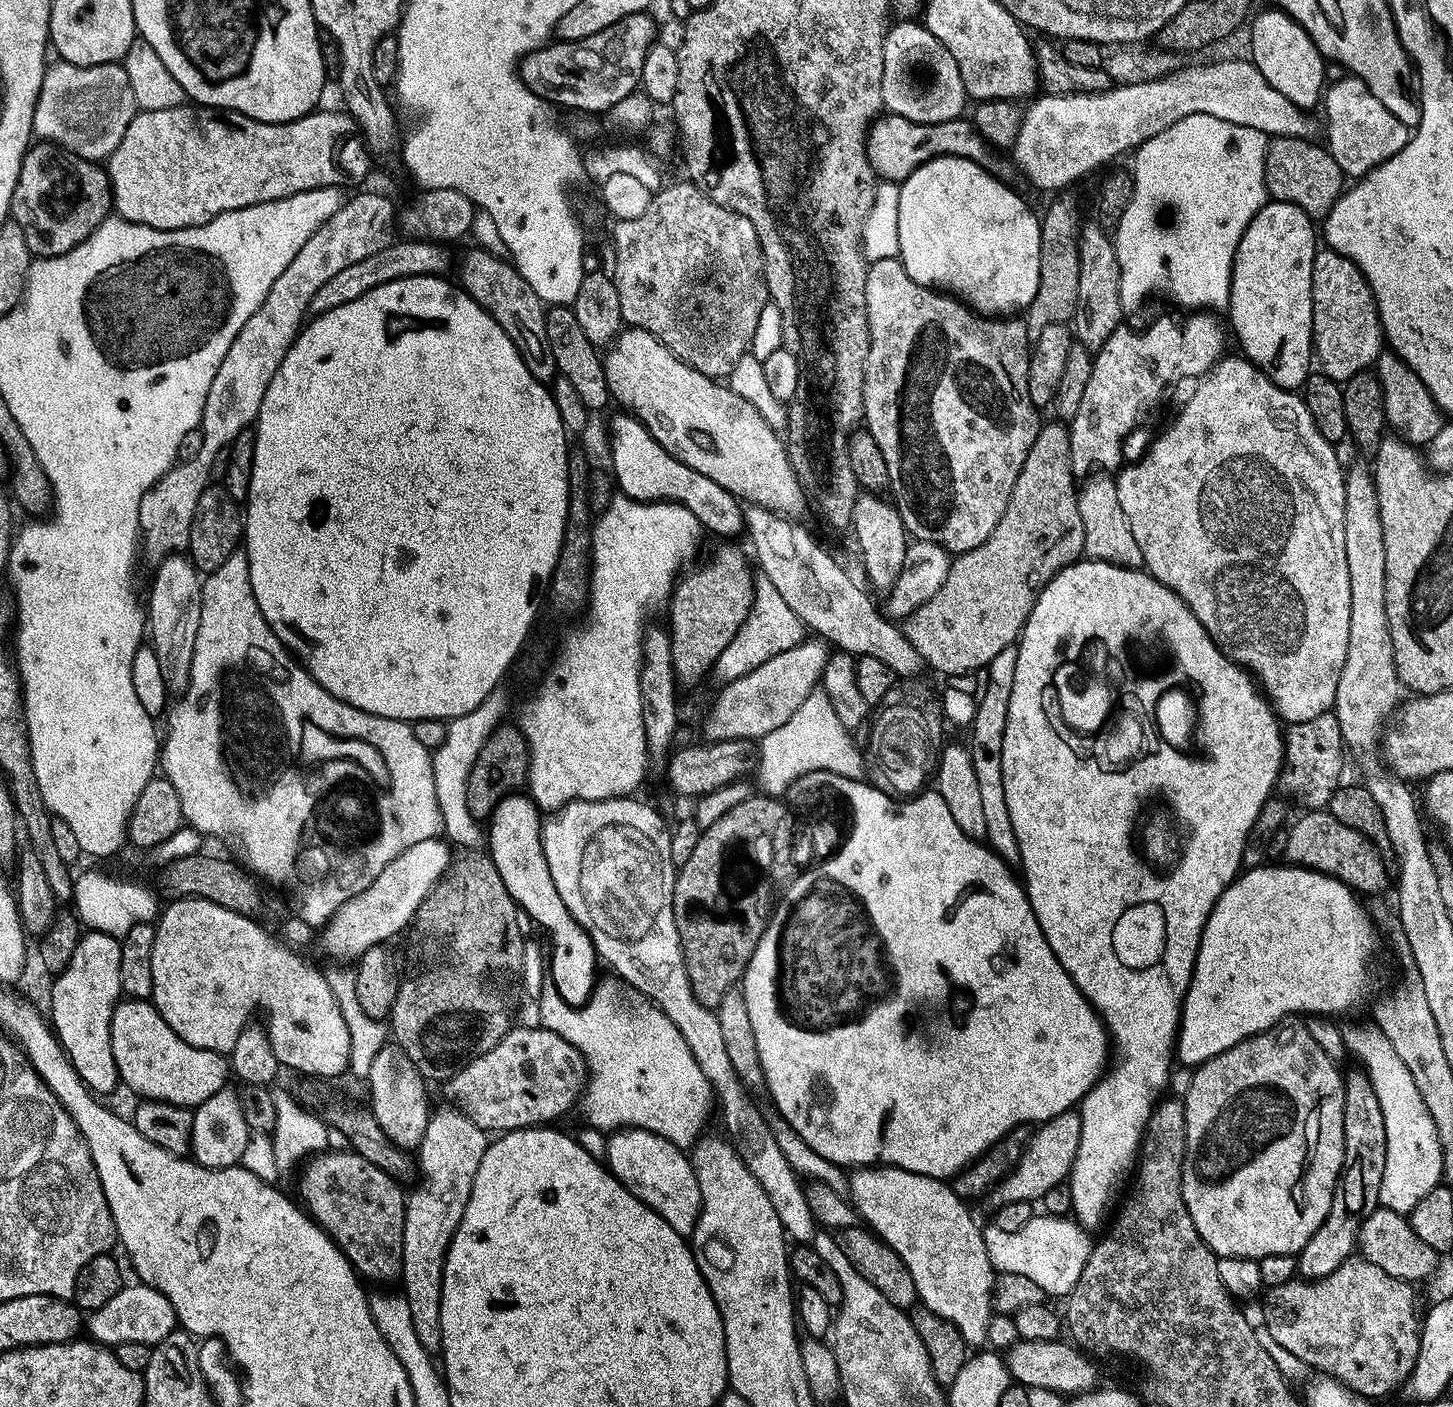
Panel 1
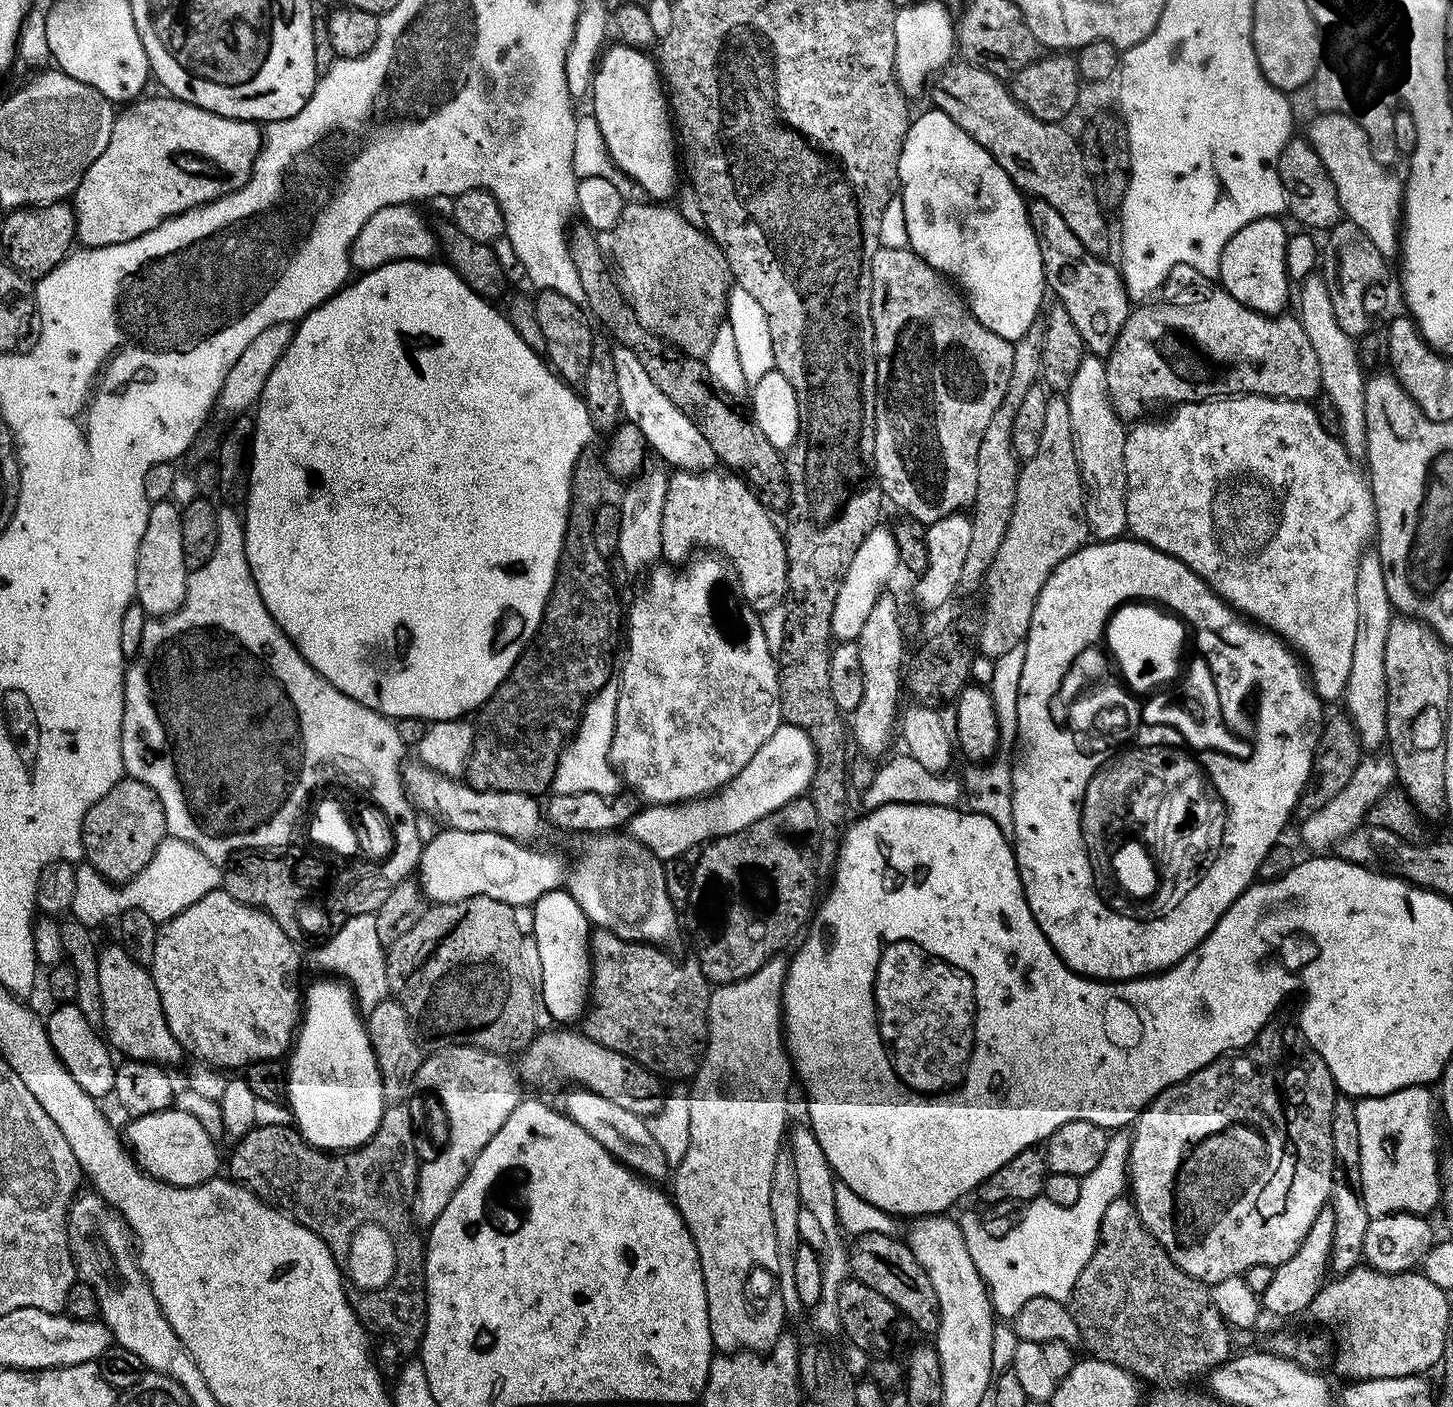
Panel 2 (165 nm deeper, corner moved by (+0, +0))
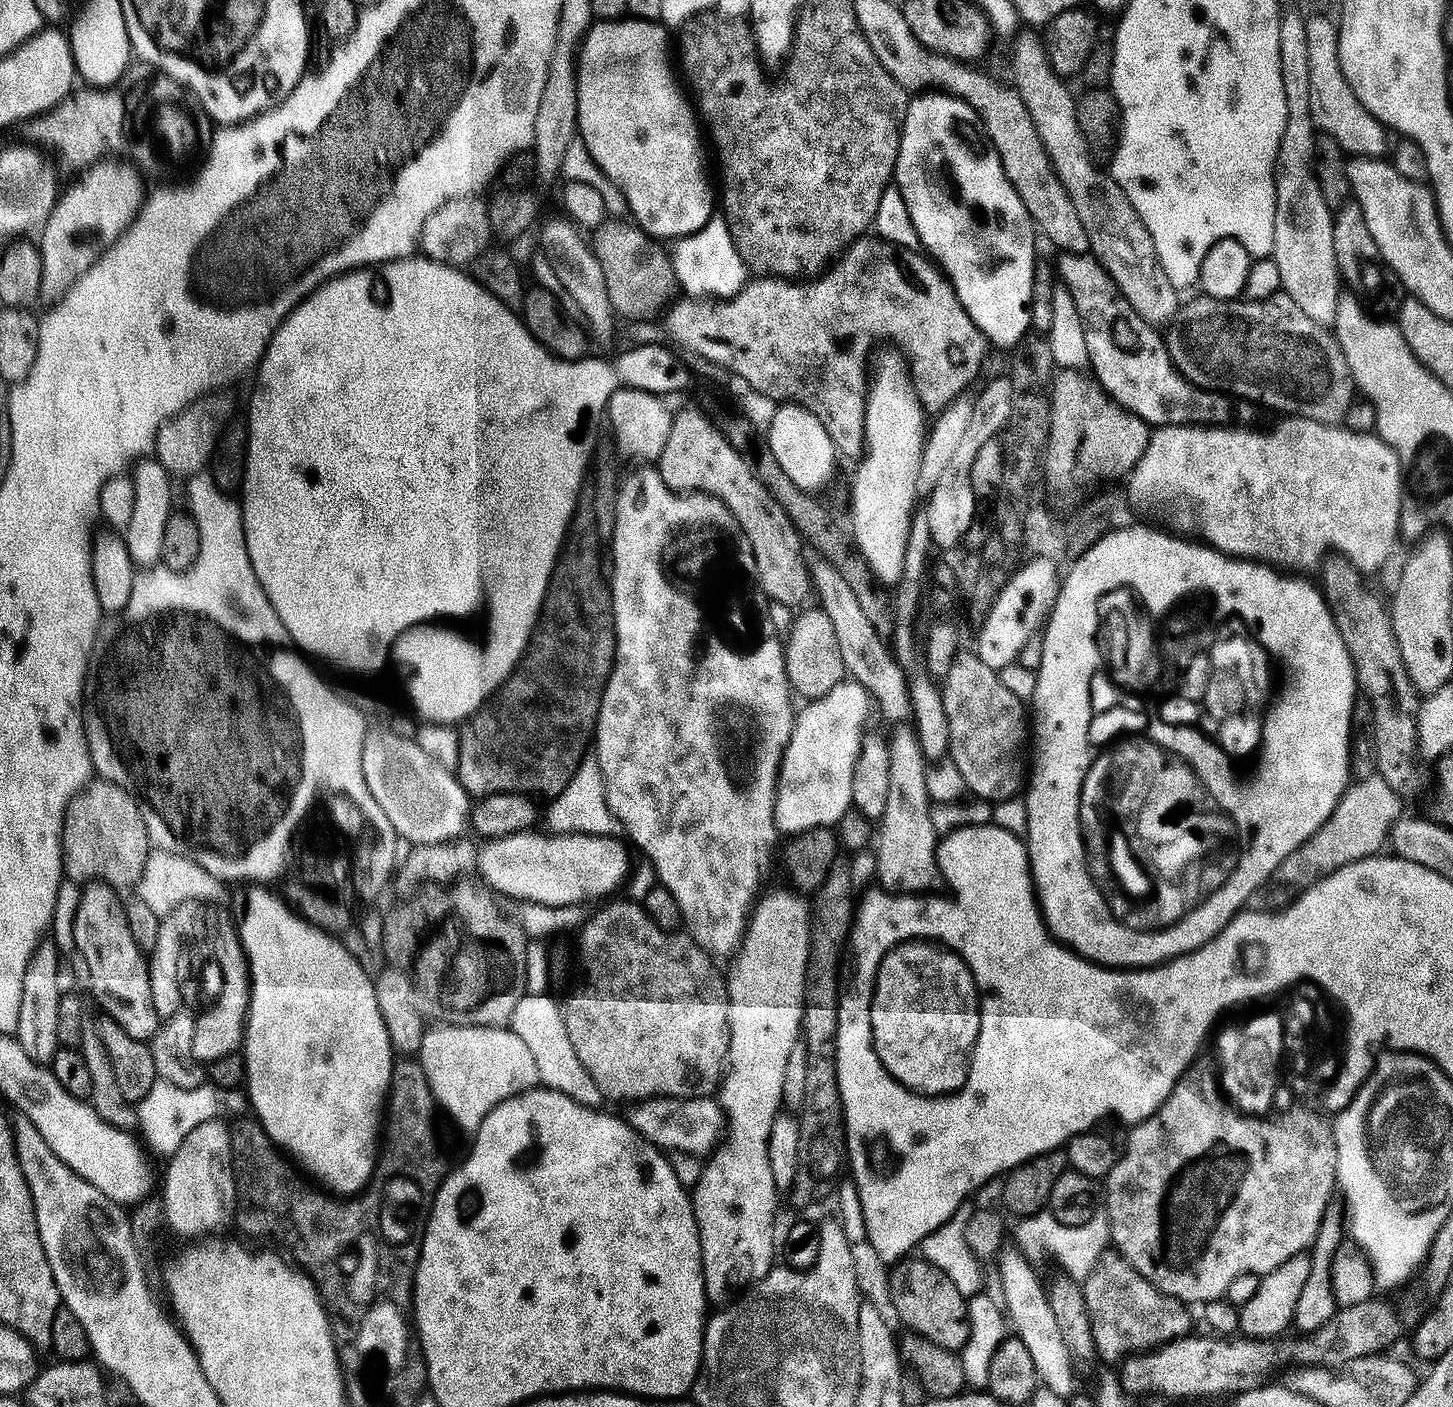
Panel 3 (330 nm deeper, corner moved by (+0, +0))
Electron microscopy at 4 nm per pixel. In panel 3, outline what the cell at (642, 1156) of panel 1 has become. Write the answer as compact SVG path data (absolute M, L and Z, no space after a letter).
M525 994L514 1006L514 1014L510 1021L512 1032L522 1038L523 1044L531 1051L531 1056L538 1066L539 1083L545 1088L566 1094L566 1098L574 1098L587 1108L599 1109L602 1097L594 1078L582 1062L578 1062L578 1054L574 1054L574 1046L566 1034L566 1022L559 1003L551 1000L548 994Z

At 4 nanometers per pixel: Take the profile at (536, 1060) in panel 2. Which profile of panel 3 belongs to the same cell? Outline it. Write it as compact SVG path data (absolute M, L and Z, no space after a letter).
M655 1096L649 1100L637 1100L629 1108L632 1108L626 1113L629 1126L643 1140L649 1140L655 1148L668 1152L689 1152L707 1157L721 1143L726 1128L725 1114L712 1096L692 1096L688 1100Z

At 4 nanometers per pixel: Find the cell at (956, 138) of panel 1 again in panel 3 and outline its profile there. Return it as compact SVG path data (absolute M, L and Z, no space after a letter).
M1061 253L1058 256L1058 262L1055 261L1054 268L1061 282L1061 285L1068 289L1074 304L1078 309L1078 318L1082 318L1082 330L1086 334L1086 350L1088 351L1088 362L1090 365L1091 375L1094 377L1097 384L1104 389L1105 392L1111 396L1112 401L1116 404L1121 404L1127 412L1132 412L1138 418L1142 418L1149 426L1163 426L1165 424L1195 424L1197 426L1228 426L1233 423L1232 416L1237 416L1239 423L1244 426L1251 425L1252 420L1256 416L1257 405L1253 401L1243 398L1237 399L1235 402L1233 397L1229 396L1227 392L1211 392L1209 388L1198 388L1196 385L1189 382L1189 380L1181 374L1172 364L1172 359L1168 353L1168 347L1164 344L1164 337L1153 325L1145 322L1140 315L1131 308L1130 304L1124 298L1123 294L1117 288L1113 279L1107 274L1097 259L1087 253Z

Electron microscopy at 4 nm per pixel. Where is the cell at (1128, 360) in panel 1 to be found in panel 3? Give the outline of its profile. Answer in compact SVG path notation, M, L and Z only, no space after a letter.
M1277 294L1265 300L1250 300L1247 298L1212 300L1206 295L1201 295L1199 299L1192 300L1189 304L1186 304L1186 302L1181 303L1179 311L1172 317L1166 331L1163 333L1164 344L1168 347L1173 366L1190 383L1198 388L1209 388L1211 392L1227 392L1233 398L1243 398L1259 402L1261 405L1264 403L1268 408L1277 408L1280 414L1305 416L1323 424L1339 425L1343 421L1346 410L1351 406L1354 399L1354 385L1350 374L1350 366L1346 366L1346 358L1342 354L1340 344L1337 342L1335 335L1325 325L1314 322L1314 318L1309 318L1297 303L1292 302L1288 296L1283 294Z

